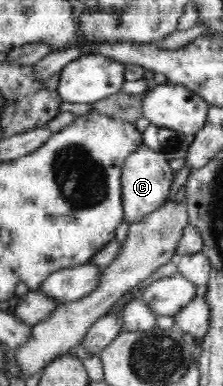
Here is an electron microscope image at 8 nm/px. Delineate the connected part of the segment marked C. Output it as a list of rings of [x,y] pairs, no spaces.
[[[141,144],[141,148],[138,148],[129,158],[125,159],[122,168],[120,181],[125,222],[139,222],[144,216],[163,206],[167,202],[173,177],[175,177],[175,172],[169,167],[169,157]]]

